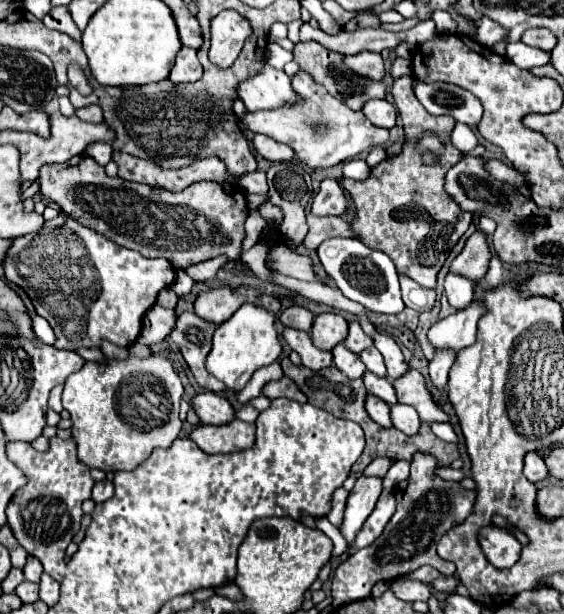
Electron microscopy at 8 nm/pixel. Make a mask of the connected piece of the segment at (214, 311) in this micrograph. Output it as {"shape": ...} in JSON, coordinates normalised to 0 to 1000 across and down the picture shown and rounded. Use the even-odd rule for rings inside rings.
{"shape":[[[374,471],[353,477],[346,487],[346,510],[381,529],[392,529],[402,523],[431,493],[445,493],[452,500],[466,500],[473,507],[491,510],[495,507],[495,490],[488,484],[459,480],[449,471],[438,471],[434,477],[420,477],[410,471]],[[480,490],[480,493],[477,493]]]}

